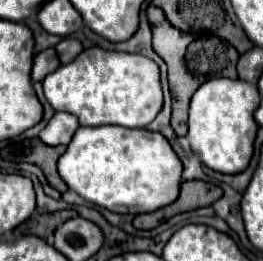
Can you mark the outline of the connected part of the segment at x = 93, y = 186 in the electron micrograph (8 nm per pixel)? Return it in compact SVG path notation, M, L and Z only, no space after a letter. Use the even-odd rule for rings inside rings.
M117 125L79 127L65 153L59 157L57 171L71 191L81 195L85 201L105 207L113 213L137 215L157 211L177 199L181 185L181 161L171 151L169 141L161 133L151 133L147 129L123 129Z

